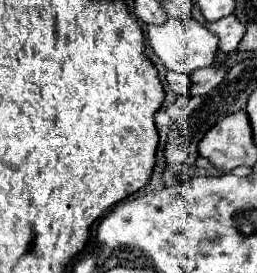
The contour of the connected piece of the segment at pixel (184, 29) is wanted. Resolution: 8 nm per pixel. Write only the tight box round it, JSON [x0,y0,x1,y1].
[147,18,219,74]

